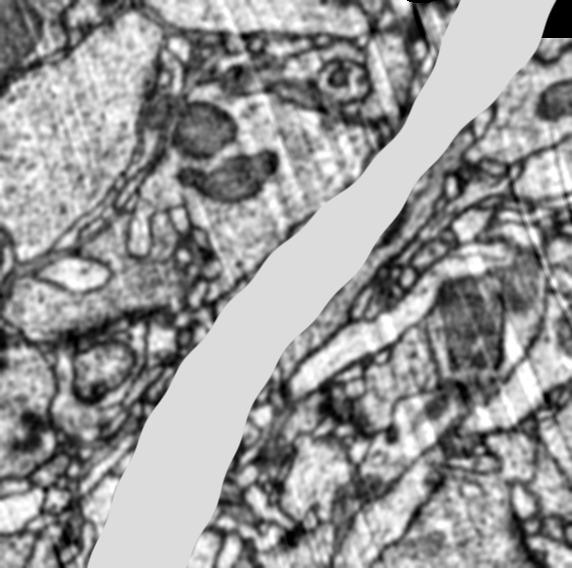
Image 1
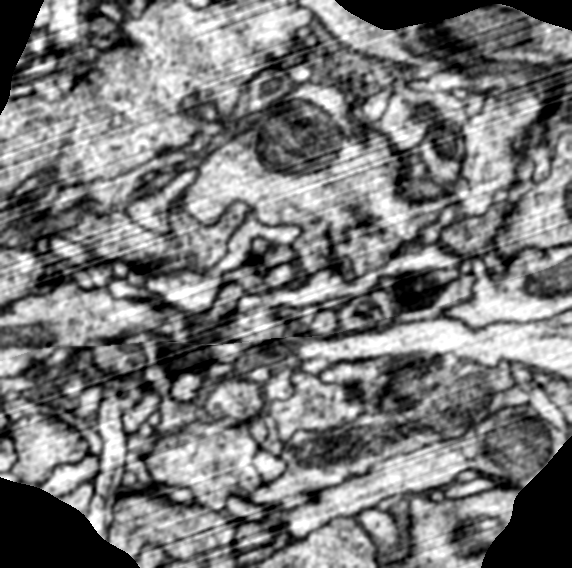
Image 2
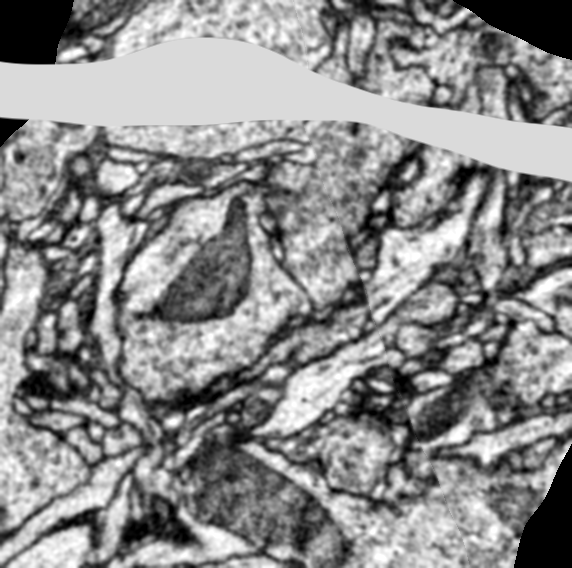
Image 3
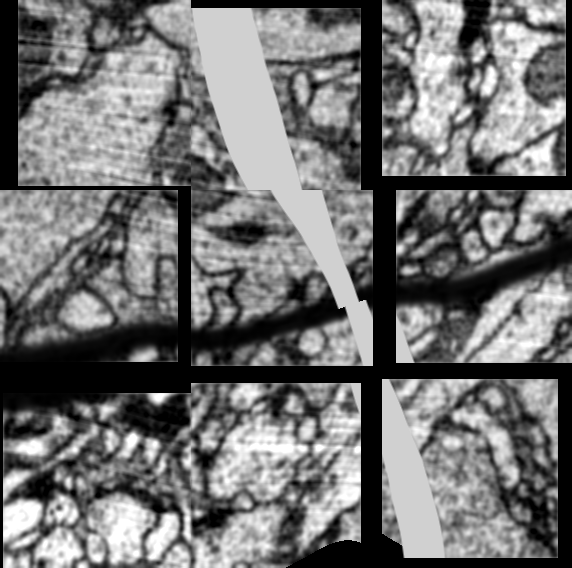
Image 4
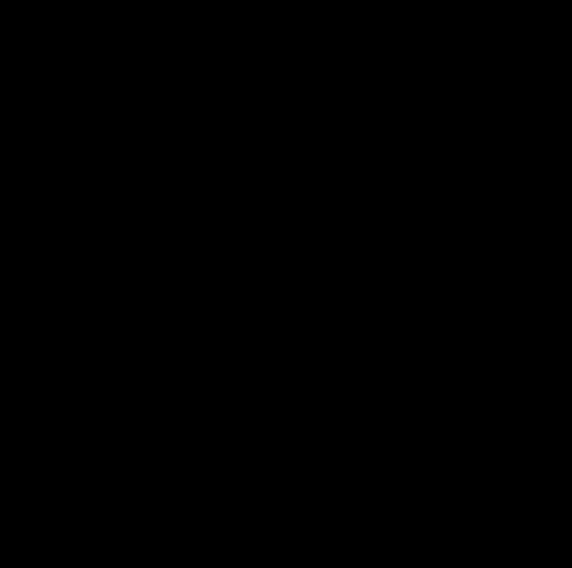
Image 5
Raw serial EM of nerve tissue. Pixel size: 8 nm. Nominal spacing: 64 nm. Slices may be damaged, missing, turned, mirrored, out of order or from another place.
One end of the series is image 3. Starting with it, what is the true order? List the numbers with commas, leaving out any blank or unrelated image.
3, 1, 4, 2

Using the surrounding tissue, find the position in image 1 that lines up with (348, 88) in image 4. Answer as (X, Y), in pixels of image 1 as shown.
(312, 61)

